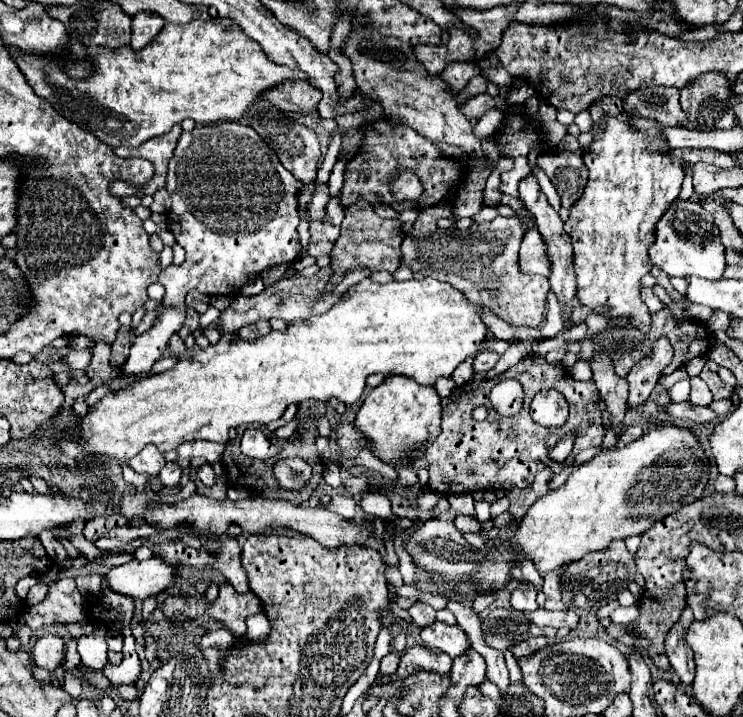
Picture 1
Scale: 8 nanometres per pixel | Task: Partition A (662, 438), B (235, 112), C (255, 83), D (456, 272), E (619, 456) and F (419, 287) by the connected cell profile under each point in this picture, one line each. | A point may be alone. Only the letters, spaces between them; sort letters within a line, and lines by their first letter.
A E
B C
D
F

